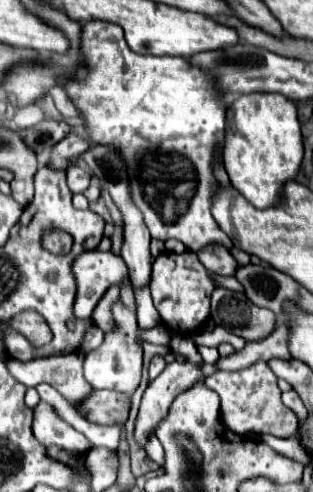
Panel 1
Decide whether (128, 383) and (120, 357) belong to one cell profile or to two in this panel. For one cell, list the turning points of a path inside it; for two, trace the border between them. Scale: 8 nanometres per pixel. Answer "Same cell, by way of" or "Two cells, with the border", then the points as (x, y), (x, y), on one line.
Same cell, by way of (129, 370)

